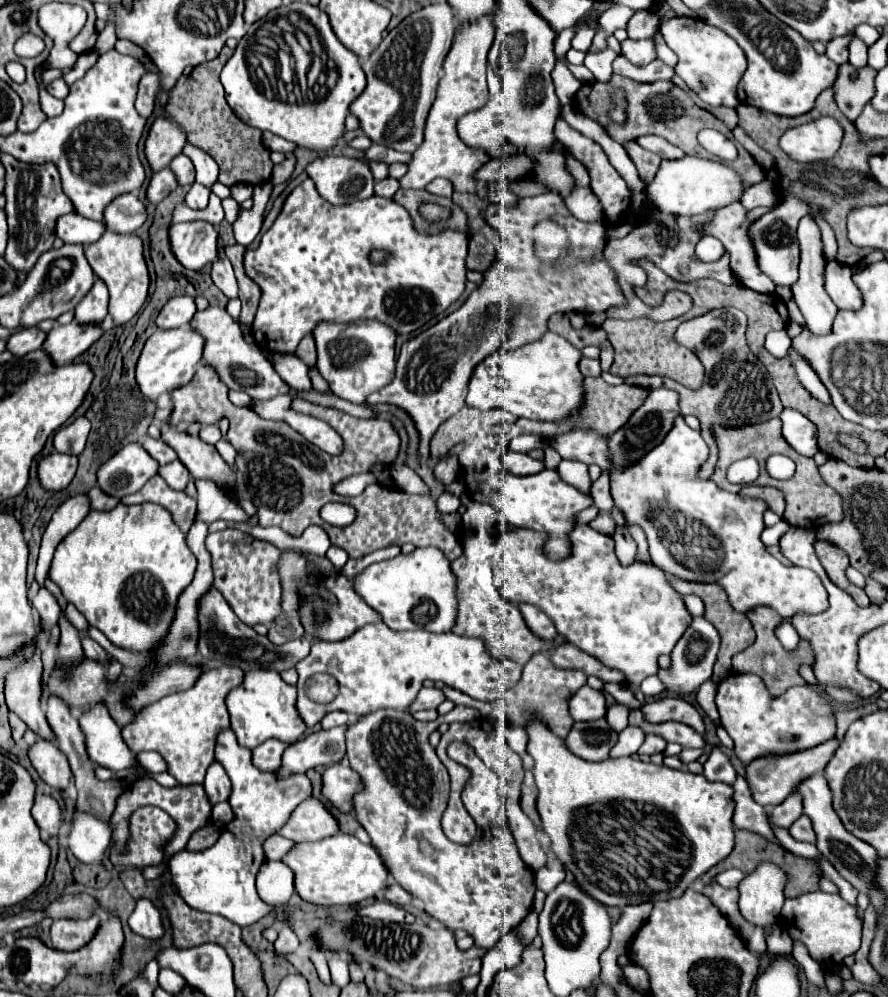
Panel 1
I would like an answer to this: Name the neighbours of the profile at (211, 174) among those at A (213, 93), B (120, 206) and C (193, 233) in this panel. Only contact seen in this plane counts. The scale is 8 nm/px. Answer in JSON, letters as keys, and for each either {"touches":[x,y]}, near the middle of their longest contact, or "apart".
{"A":{"touches":[209,155]},"B":"apart","C":"apart"}

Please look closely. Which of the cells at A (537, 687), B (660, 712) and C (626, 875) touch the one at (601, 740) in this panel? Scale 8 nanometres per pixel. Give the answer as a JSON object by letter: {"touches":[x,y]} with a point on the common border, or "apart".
{"A":{"touches":[570,729]},"B":"apart","C":{"touches":[582,757]}}

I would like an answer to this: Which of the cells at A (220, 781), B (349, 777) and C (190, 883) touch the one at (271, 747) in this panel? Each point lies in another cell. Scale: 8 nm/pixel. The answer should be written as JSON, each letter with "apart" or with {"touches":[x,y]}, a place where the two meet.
{"A":"apart","B":"apart","C":{"touches":[259,766]}}

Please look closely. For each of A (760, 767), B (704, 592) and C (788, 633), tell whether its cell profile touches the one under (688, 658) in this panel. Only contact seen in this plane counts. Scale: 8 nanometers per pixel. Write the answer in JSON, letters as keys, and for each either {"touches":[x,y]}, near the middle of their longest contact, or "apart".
{"A":"apart","B":{"touches":[720,642]},"C":"apart"}

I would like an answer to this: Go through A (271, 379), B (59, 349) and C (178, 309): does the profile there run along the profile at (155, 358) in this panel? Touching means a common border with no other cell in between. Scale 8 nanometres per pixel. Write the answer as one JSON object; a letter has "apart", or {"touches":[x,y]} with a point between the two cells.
{"A":{"touches":[203,339]},"B":"apart","C":{"touches":[174,327]}}

